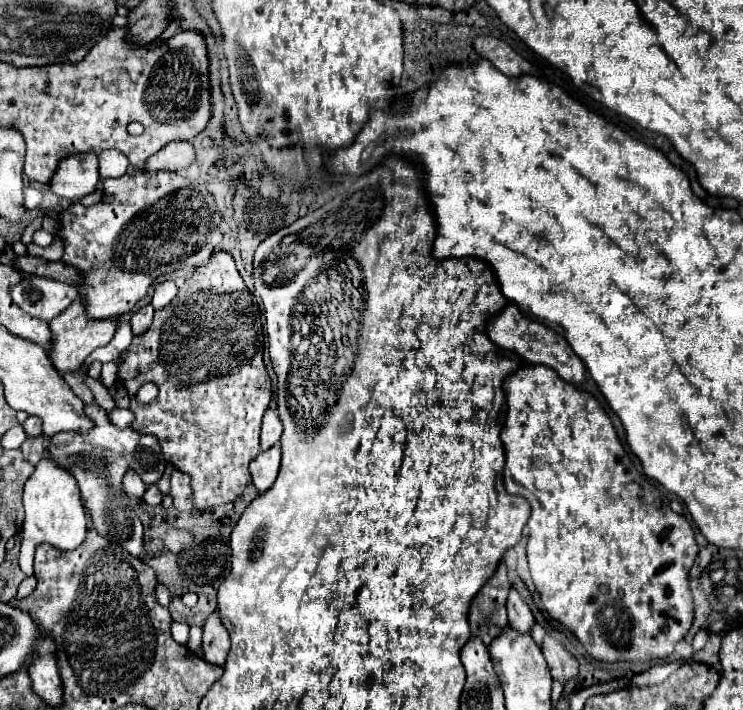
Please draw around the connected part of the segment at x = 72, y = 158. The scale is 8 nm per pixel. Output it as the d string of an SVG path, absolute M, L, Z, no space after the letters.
M94 153L68 155L58 163L50 189L68 201L80 201L90 195L98 183L98 157Z

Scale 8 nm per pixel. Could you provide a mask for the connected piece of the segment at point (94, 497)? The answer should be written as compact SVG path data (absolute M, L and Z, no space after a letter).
M94 403L86 405L84 413L86 417L90 417L94 427L84 433L78 431L56 433L54 437L50 437L50 445L46 447L48 457L78 481L82 505L90 515L94 531L122 545L132 555L142 557L144 555L142 523L134 513L130 513L130 505L134 505L134 501L124 493L122 477L126 475L128 469L136 471L146 485L152 485L162 477L166 469L166 461L158 449L158 439L152 435L134 433L134 429L130 427L126 429L112 427L106 419L106 411Z

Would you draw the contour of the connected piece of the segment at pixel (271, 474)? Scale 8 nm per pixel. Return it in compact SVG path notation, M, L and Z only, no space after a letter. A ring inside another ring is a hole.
M274 445L270 451L262 451L252 463L250 463L250 475L252 475L252 483L254 487L262 493L266 491L272 481L278 475L278 467L280 467L280 447Z

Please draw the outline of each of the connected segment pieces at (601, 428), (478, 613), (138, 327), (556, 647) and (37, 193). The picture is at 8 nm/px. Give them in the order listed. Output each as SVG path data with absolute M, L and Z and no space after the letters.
M524 363L516 373L506 377L502 389L506 393L506 405L508 405L506 423L504 423L502 435L500 435L500 439L504 443L504 453L506 453L504 489L508 493L524 497L532 507L532 515L528 521L530 533L528 533L526 551L528 551L528 565L530 565L532 581L540 593L544 609L554 619L558 619L564 627L568 627L580 639L580 643L586 647L586 651L598 661L606 661L606 663L648 661L648 659L668 657L674 651L676 643L690 629L692 615L694 615L692 593L688 587L688 571L694 565L694 561L698 559L700 547L694 539L694 531L692 531L690 523L668 507L668 499L664 497L662 489L658 489L650 479L646 479L642 473L638 473L638 469L634 467L634 463L630 461L630 457L622 449L622 443L618 441L612 421L608 419L608 415L604 413L600 403L590 393L578 389L572 383L566 383L564 379L558 377L558 373L554 369L550 369L546 365L528 365L528 363Z
M500 563L486 585L476 593L470 607L470 629L486 645L508 625L506 619L506 593L510 591L506 565Z
M144 305L144 307L140 307L140 309L132 315L132 331L134 331L134 335L138 335L138 333L142 333L146 327L150 327L152 313L154 313L152 305Z
M546 635L542 639L542 653L544 653L546 661L548 661L552 677L558 679L560 683L566 683L570 677L578 675L578 661L552 635Z
M26 187L26 189L24 189L22 205L24 205L26 209L34 209L34 207L38 207L40 201L42 201L42 191L40 191L38 187Z

